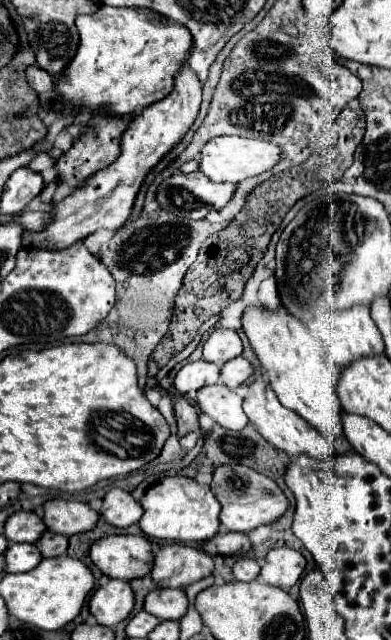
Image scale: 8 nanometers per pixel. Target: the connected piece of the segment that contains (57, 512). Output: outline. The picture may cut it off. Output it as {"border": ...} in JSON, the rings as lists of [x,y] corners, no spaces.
{"border":[[[49,500],[45,504],[43,522],[55,534],[73,536],[81,532],[89,532],[95,528],[99,520],[99,512],[95,512],[85,502],[73,500]]]}

